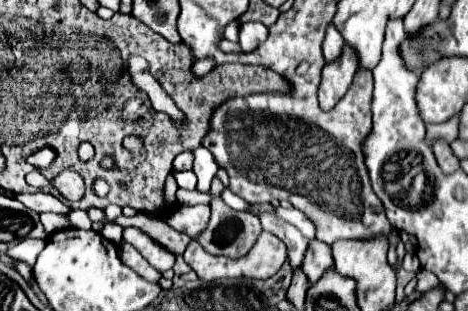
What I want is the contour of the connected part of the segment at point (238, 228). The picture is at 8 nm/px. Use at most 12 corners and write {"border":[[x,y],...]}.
{"border":[[212,185],[212,217],[196,239],[212,255],[238,259],[262,233],[256,215],[234,211]]}

